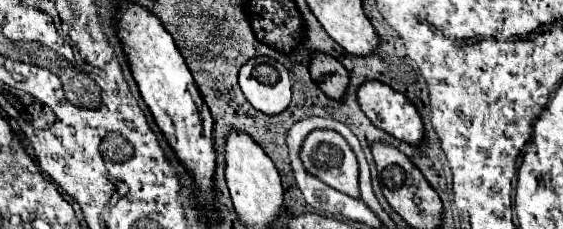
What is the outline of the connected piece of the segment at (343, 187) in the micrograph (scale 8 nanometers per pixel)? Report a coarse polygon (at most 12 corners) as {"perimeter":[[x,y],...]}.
{"perimeter":[[312,131],[300,159],[326,185],[358,197],[358,163],[346,139]]}

